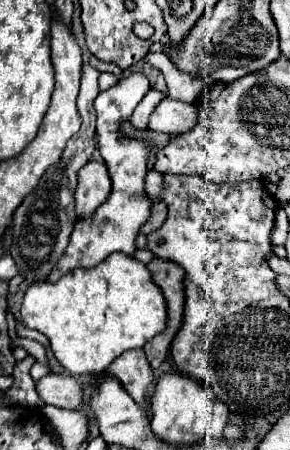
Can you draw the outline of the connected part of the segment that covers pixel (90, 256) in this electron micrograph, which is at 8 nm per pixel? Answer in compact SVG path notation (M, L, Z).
M135 72L127 78L119 80L109 90L101 92L95 98L95 110L97 110L97 144L99 152L105 160L105 166L111 176L111 194L107 196L107 202L103 202L91 218L79 218L77 230L71 234L71 242L67 250L63 252L63 258L53 266L49 280L57 282L63 274L71 272L73 268L87 268L99 264L103 258L107 258L113 252L123 252L127 256L133 256L135 252L135 238L139 234L139 228L149 220L151 216L151 202L145 194L143 178L147 174L147 156L151 152L151 144L135 140L135 138L123 138L121 124L129 122L131 112L141 102L141 98L149 92L149 80L145 74Z

